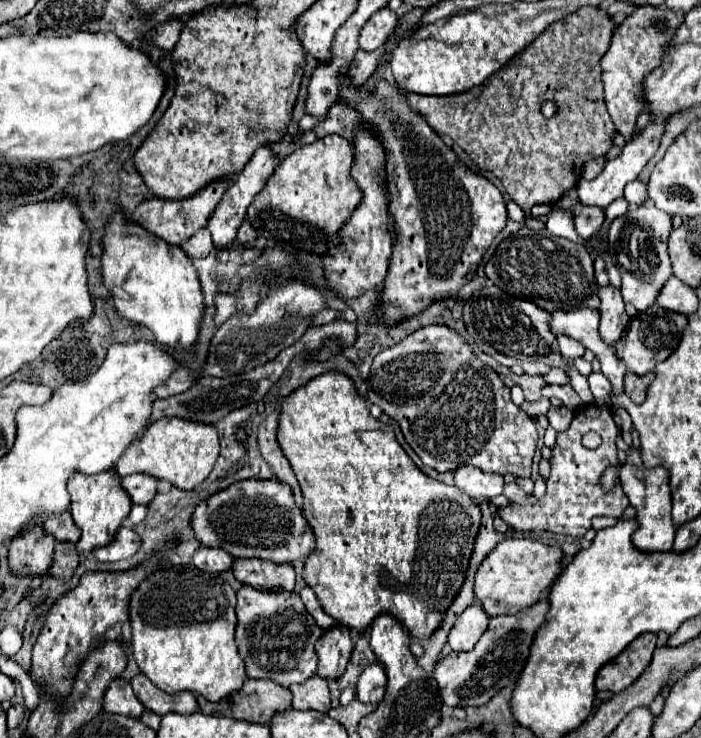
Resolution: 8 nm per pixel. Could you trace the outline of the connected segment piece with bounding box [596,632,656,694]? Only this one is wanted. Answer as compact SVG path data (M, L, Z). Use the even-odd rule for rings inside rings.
M656 634L638 636L628 648L616 656L612 662L604 664L596 674L596 690L610 690L614 694L628 688L638 676L644 674L646 666L652 662L652 652L656 648Z

